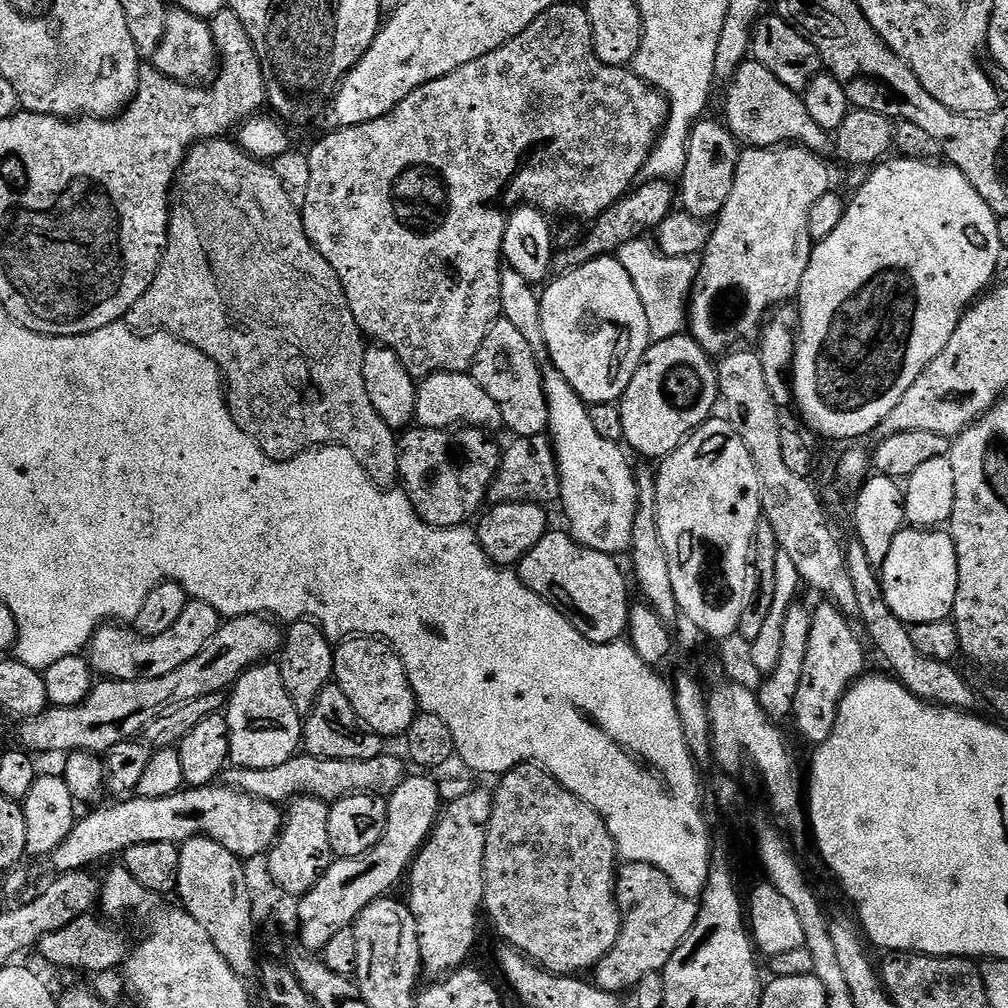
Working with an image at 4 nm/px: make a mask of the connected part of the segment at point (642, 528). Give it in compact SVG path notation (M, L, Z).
M650 467L635 469L636 489L640 498L638 506L638 514L634 520L634 530L632 531L632 547L630 549L630 557L632 556L632 564L636 567L636 580L634 576L634 584L640 587L643 603L647 604L658 614L658 618L665 622L673 622L672 620L680 620L682 613L678 606L678 598L674 598L674 585L670 579L670 562L666 559L666 546L662 546L662 538L658 534L658 522L656 521L656 473Z

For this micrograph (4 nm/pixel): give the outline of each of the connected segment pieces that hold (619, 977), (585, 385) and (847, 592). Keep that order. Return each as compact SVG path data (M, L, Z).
M642 862L625 863L619 869L616 878L616 901L620 907L621 923L618 942L614 942L610 954L606 954L606 958L602 958L602 962L596 965L594 983L597 988L607 992L624 994L627 988L628 991L635 989L636 984L642 982L642 978L646 978L646 974L663 973L674 950L678 950L678 946L682 946L686 934L690 934L690 930L700 917L700 909L693 897L678 894L678 890L670 882L670 878L666 878L666 874L662 874L662 870Z
M605 254L586 262L586 266L571 268L569 272L557 275L544 290L540 296L542 334L544 345L548 347L547 359L551 367L557 368L562 378L574 386L585 404L617 403L626 386L630 386L630 378L634 378L650 343L646 310L642 310L642 298L638 298L638 290L634 290L634 282L630 282L626 266L622 266L615 255Z
M733 350L719 357L716 377L720 383L722 408L728 411L726 419L734 426L742 442L746 442L746 450L750 450L750 458L754 458L754 466L758 470L763 519L774 526L780 551L790 554L794 566L798 566L801 581L807 587L809 584L814 591L821 592L824 595L821 597L835 604L845 616L855 617L858 594L854 594L854 582L850 582L845 545L840 545L839 538L832 533L813 481L798 478L798 474L793 474L782 458L782 408L774 402L774 394L770 394L759 351L740 351L744 350Z

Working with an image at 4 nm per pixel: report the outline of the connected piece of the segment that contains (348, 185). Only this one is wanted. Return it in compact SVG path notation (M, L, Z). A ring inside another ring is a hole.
M554 2L550 6L550 10L543 12L538 18L534 18L534 22L530 22L530 26L526 30L522 30L522 34L518 34L518 38L510 38L510 42L498 46L498 50L494 50L490 54L482 54L482 58L474 58L474 62L466 62L466 66L462 66L458 70L446 74L446 78L438 78L434 82L426 82L426 86L414 90L414 94L406 97L389 116L383 116L374 122L366 122L362 126L338 128L329 131L329 136L322 137L308 152L308 189L304 192L304 204L302 200L304 232L310 238L313 246L322 254L322 258L326 258L326 262L330 262L334 274L338 274L338 282L342 282L342 290L346 294L348 305L354 314L354 322L358 322L360 331L364 333L369 341L394 350L398 354L398 358L402 358L402 366L406 366L406 370L414 378L433 376L439 372L468 372L474 361L476 361L476 355L482 346L482 342L486 338L486 334L491 330L492 325L501 319L502 316L500 310L500 295L502 294L500 273L502 271L504 235L506 234L506 226L508 225L508 216L506 212L503 212L496 204L505 204L508 210L515 210L525 204L533 208L539 208L540 211L545 214L565 212L566 215L577 216L580 220L588 220L587 222L595 221L596 217L603 214L606 209L612 208L620 203L620 201L632 191L637 181L641 179L644 167L648 161L648 156L652 152L652 149L656 147L656 141L659 140L660 133L664 131L664 126L668 122L668 109L668 97L665 96L663 92L659 92L656 88L651 88L646 81L638 78L635 72L629 70L627 67L615 68L606 62L602 62L598 58L598 54L594 50L594 34L590 26L588 9L583 3L560 4L560 2Z

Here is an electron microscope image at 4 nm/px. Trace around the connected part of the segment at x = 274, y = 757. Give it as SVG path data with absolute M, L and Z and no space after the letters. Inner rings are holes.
M279 663L257 664L244 672L230 689L226 700L226 715L230 730L229 761L246 770L270 770L282 766L301 751L304 726L300 711L286 694ZM232 695L232 697L230 696Z

